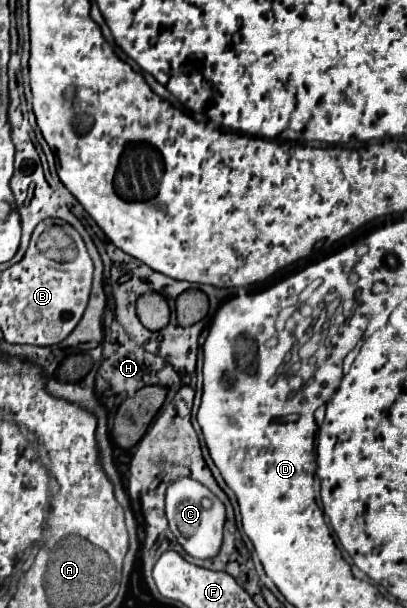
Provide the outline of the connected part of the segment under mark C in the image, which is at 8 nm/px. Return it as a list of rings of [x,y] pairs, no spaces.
[[[188,477],[176,479],[176,483],[172,483],[166,491],[166,517],[170,521],[172,533],[182,543],[186,553],[200,559],[212,559],[218,553],[222,545],[222,527],[226,521],[226,507],[212,491],[208,491],[208,487]]]

